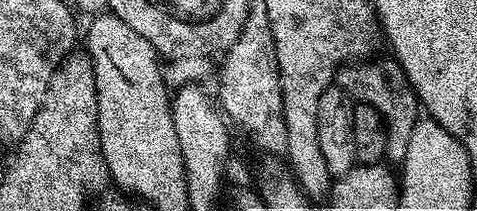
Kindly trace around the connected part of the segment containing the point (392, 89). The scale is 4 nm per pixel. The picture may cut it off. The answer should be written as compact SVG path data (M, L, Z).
M370 60L362 69L342 67L337 70L335 84L353 98L354 102L370 105L385 121L385 157L390 162L401 163L407 155L411 133L419 120L419 102L417 93L411 87L407 75L396 60Z

